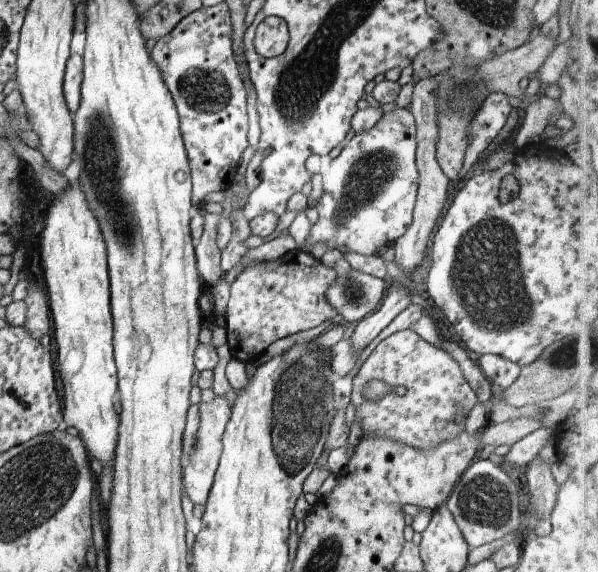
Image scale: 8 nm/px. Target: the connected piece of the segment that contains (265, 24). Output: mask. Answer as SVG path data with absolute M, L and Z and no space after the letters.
M268 16L261 20L255 31L253 46L263 58L281 56L289 44L289 29L281 17Z

